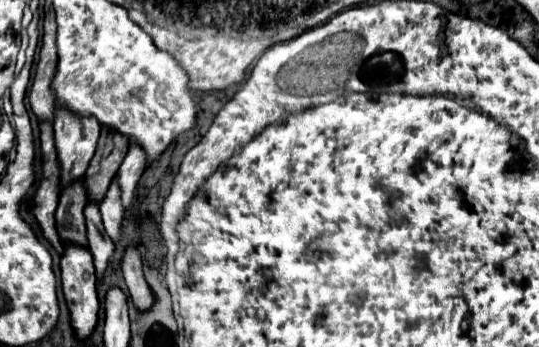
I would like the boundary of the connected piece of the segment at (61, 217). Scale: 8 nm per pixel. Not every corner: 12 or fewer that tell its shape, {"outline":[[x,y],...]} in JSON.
{"outline":[[82,181],[62,189],[56,227],[62,241],[88,243]]}

